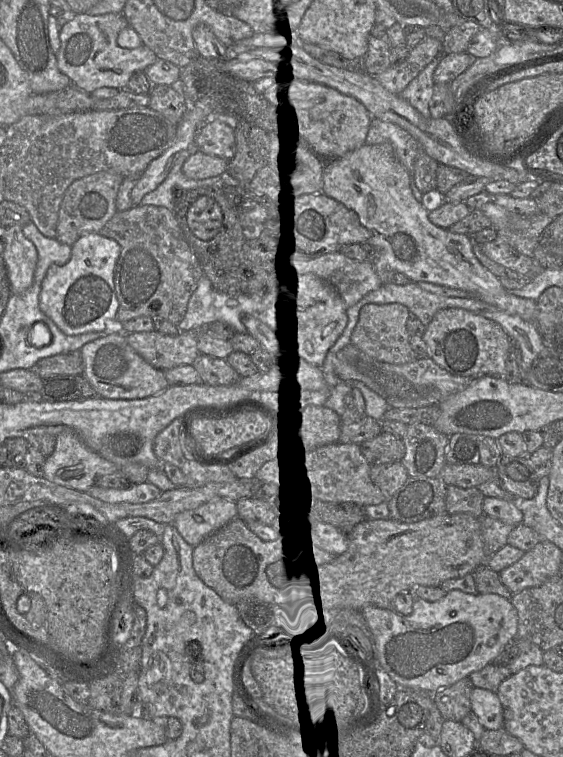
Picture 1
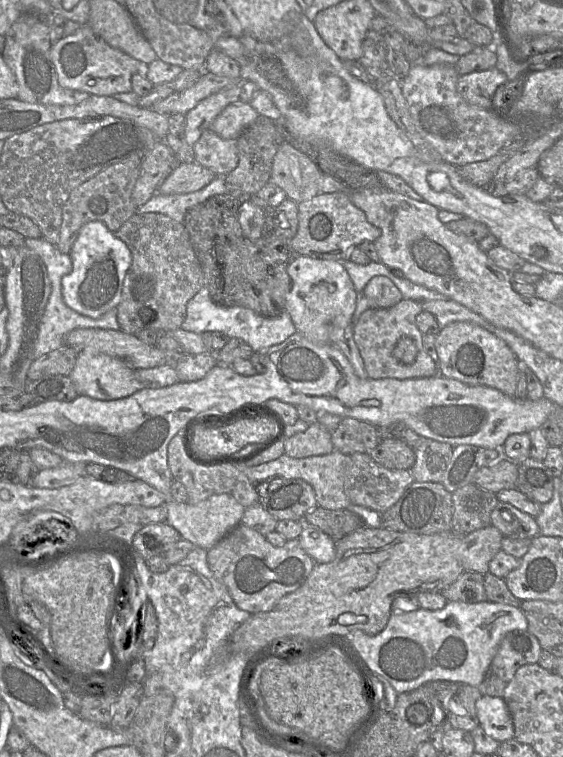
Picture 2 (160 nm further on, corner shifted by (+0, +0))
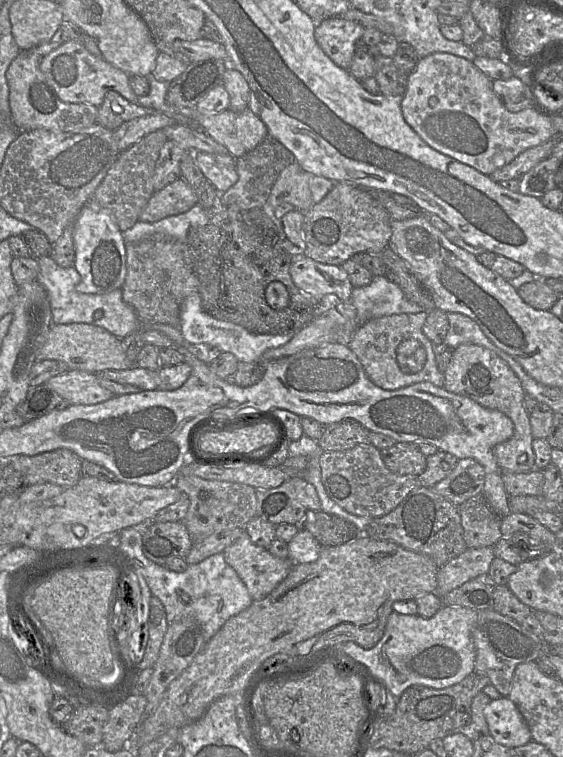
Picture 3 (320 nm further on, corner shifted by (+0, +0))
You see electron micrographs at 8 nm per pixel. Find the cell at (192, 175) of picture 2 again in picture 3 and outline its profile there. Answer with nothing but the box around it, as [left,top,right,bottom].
[139,178,198,222]

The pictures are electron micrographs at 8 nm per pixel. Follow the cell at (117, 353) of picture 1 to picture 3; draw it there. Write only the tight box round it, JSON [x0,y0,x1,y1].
[45,370,114,405]

